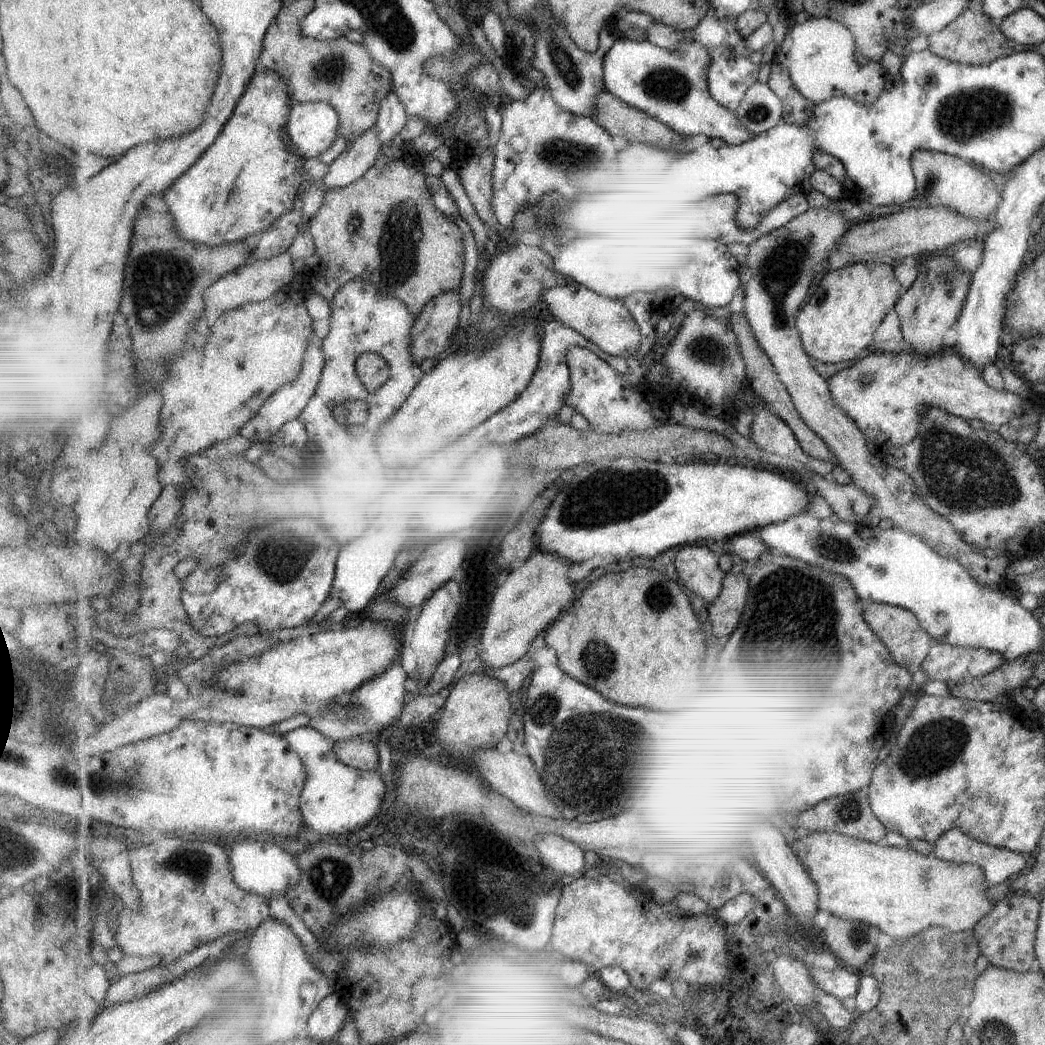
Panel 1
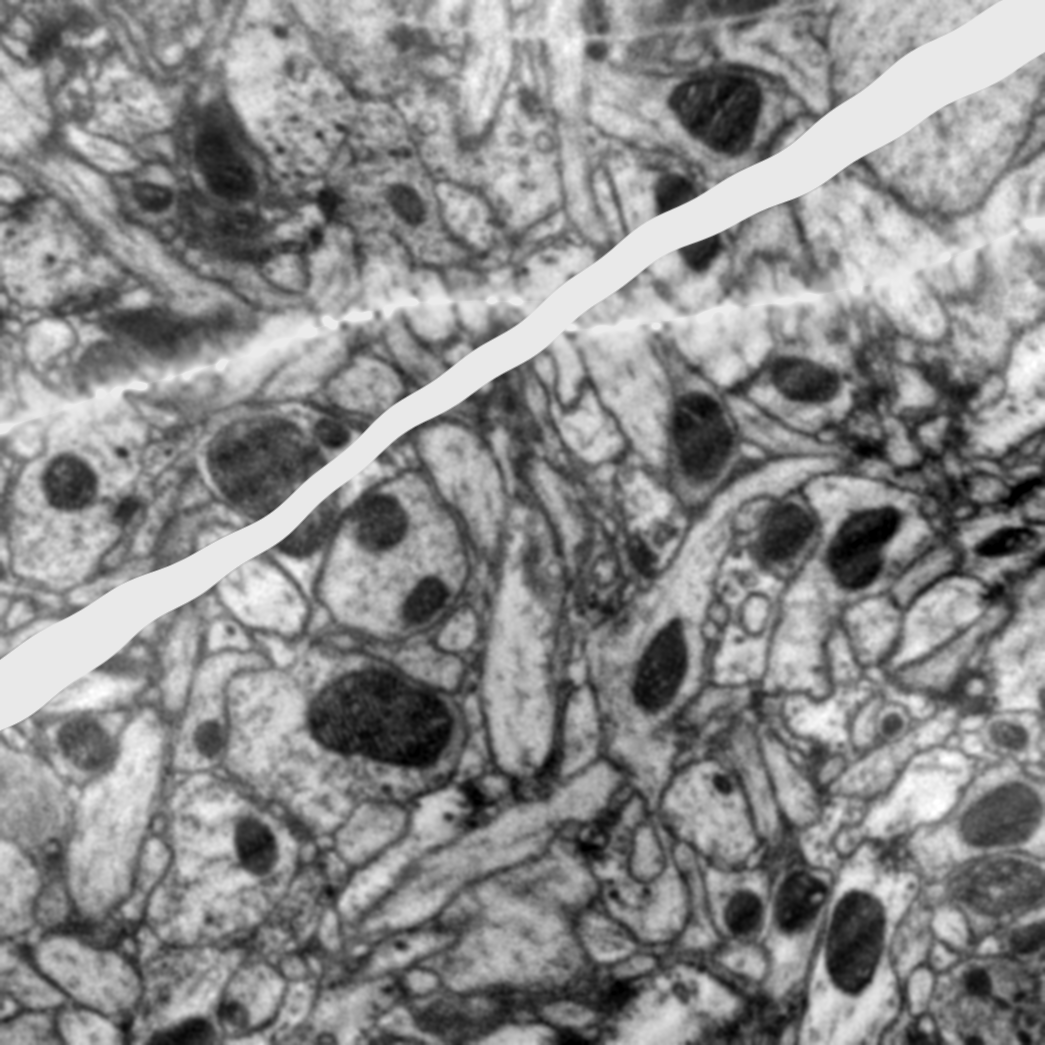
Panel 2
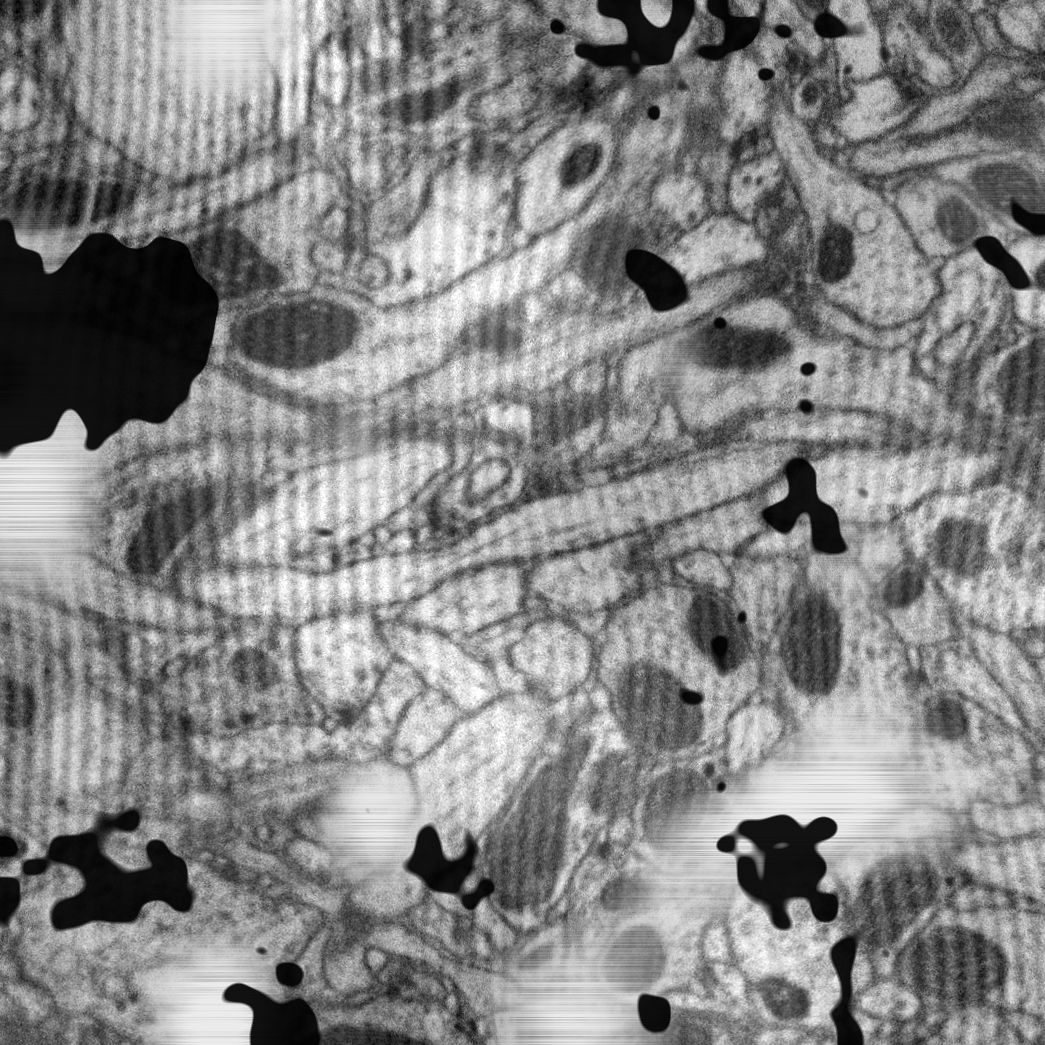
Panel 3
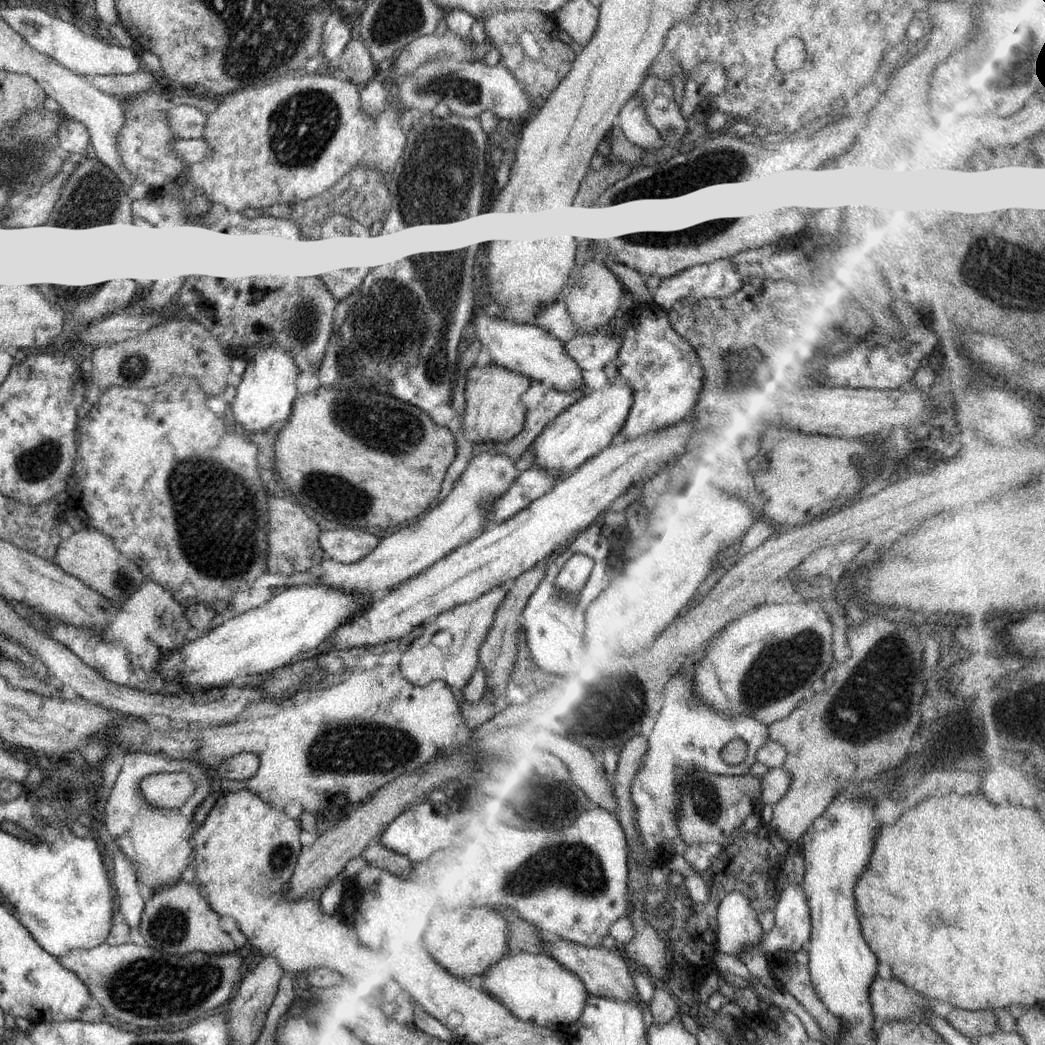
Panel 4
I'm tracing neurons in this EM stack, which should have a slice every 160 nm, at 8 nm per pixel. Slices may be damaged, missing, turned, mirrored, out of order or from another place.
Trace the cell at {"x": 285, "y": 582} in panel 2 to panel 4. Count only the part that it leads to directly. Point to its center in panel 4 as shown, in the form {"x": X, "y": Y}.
{"x": 263, "y": 392}

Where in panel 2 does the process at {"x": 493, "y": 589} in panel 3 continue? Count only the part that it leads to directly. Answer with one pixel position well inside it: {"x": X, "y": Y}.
{"x": 385, "y": 262}

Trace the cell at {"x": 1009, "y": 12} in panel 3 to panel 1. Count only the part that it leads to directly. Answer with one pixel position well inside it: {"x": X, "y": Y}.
{"x": 1025, "y": 26}

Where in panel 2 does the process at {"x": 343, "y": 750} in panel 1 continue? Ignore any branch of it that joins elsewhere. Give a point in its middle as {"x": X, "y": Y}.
{"x": 284, "y": 271}

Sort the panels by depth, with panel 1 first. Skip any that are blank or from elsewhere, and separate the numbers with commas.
1, 2, 4, 3

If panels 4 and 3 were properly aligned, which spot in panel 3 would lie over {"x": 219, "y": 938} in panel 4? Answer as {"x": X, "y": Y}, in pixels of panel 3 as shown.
{"x": 912, "y": 212}

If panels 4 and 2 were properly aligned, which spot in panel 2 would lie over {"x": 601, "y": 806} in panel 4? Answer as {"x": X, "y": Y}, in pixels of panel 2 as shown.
{"x": 794, "y": 490}

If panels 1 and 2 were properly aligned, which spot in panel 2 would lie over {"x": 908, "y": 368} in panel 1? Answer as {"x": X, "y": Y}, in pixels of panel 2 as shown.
{"x": 659, "y": 863}

